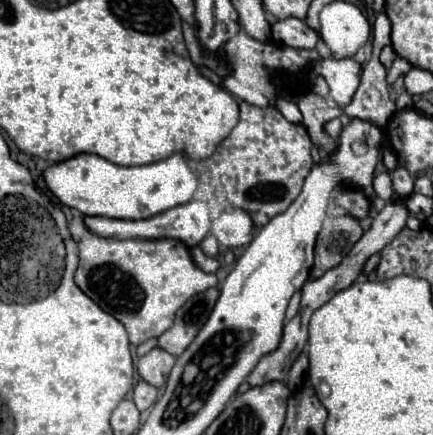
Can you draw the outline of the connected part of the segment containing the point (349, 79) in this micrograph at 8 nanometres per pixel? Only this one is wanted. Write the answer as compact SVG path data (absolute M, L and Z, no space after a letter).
M322 58L314 64L310 76L324 76L328 82L328 96L326 100L336 106L350 104L358 82L360 82L360 64L354 58Z

